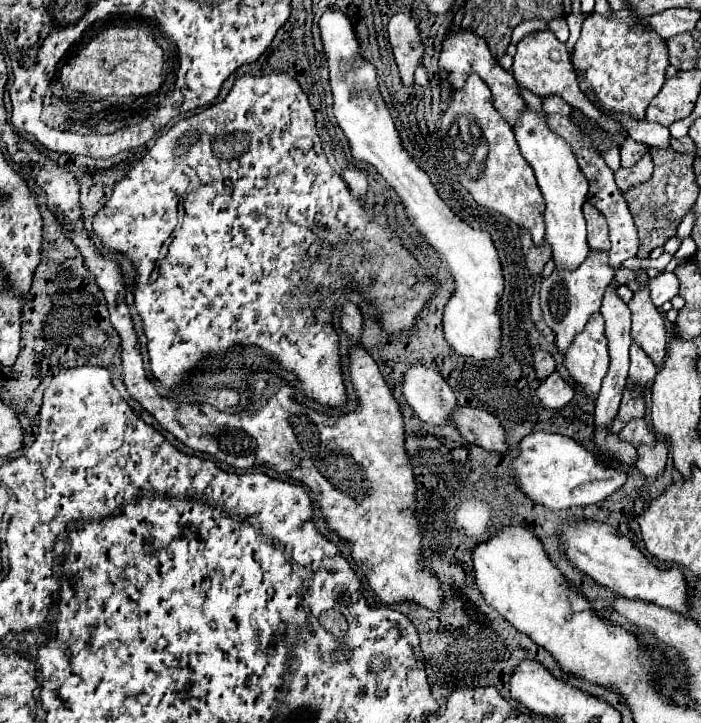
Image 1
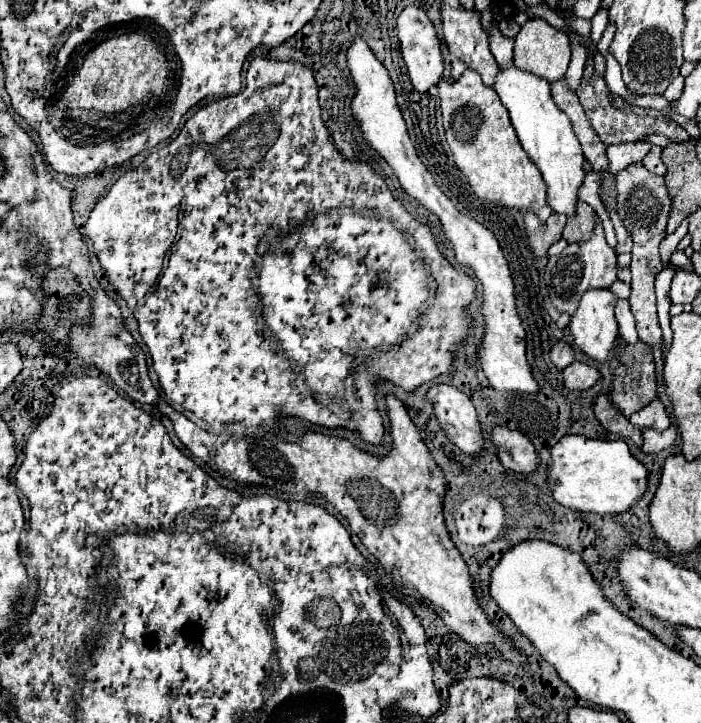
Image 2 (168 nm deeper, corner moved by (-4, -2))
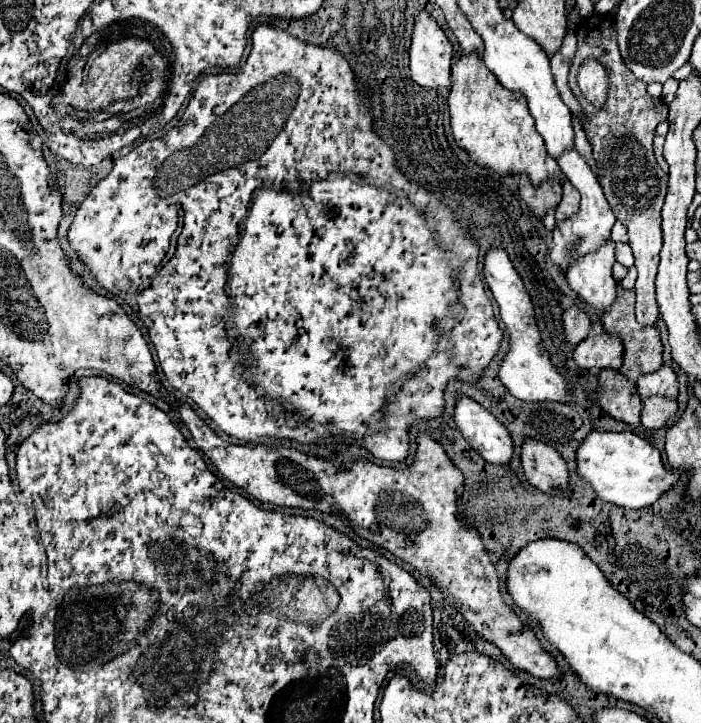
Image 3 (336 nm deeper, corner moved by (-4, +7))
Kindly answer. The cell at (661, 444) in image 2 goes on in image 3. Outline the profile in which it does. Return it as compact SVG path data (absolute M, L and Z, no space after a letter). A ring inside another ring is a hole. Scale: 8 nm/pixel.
M651 395L643 401L641 423L647 429L663 427L677 413L677 399L665 399L663 395Z

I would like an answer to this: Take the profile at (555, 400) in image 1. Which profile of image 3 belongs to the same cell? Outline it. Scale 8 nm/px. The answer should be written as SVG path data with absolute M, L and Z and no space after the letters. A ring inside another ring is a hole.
M607 331L601 335L589 335L575 347L573 359L579 367L585 369L621 369L623 343L619 335L609 335Z

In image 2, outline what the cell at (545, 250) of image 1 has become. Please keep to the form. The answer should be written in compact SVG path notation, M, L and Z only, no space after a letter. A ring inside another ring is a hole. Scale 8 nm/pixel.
M531 212L525 214L525 232L529 238L529 246L537 258L547 256L549 246L555 244L557 240L561 240L565 222L567 222L567 218L561 214L555 214L555 212L549 216L549 220L545 224L541 224L535 214L531 214Z

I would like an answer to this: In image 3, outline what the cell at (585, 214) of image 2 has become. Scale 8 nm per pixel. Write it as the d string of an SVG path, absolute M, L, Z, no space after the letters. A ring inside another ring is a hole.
M565 181L563 183L561 203L555 207L555 219L563 221L563 219L571 217L575 211L579 211L579 193L577 193L577 189L569 181Z

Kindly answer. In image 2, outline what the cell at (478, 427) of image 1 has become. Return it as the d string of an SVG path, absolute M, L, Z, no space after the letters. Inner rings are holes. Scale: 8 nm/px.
M495 426L491 430L491 442L497 450L497 458L503 468L515 472L533 472L537 466L537 454L533 444L517 430L509 430L507 426Z

